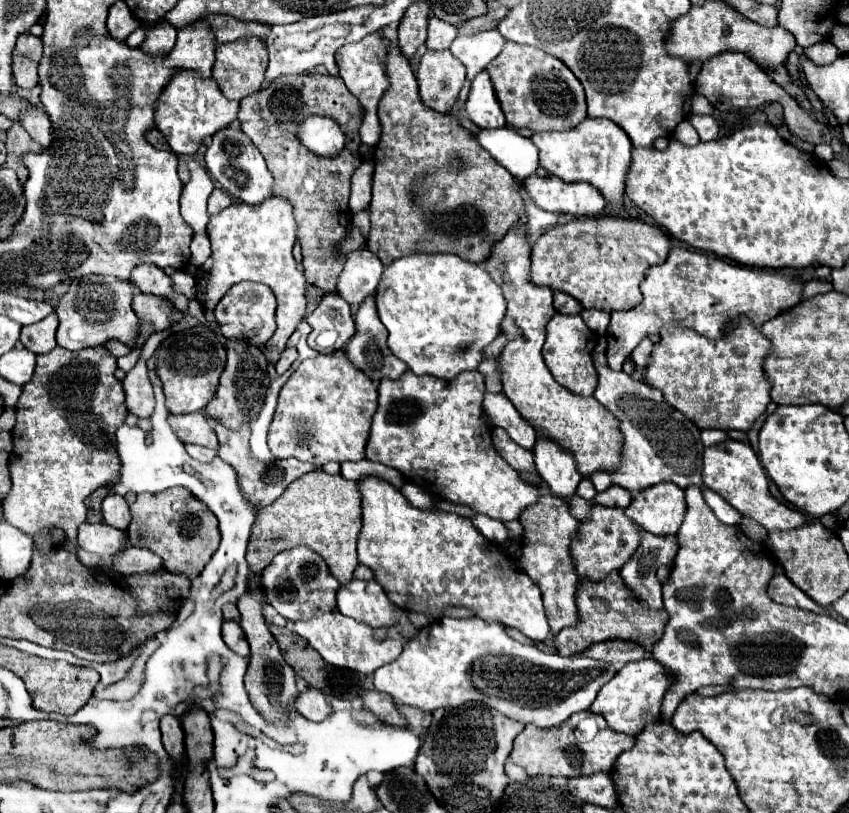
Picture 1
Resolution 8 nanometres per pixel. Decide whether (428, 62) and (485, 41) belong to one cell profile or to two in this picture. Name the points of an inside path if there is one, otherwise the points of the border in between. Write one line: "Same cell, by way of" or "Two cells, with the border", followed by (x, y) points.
Two cells, with the border (448, 114), (456, 102), (458, 102), (458, 96), (464, 87), (467, 76), (466, 67), (450, 52), (450, 49)

